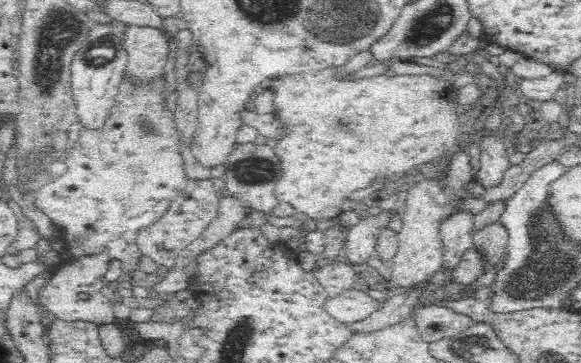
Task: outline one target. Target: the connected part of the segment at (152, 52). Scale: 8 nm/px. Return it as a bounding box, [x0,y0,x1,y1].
[118,24,168,74]

